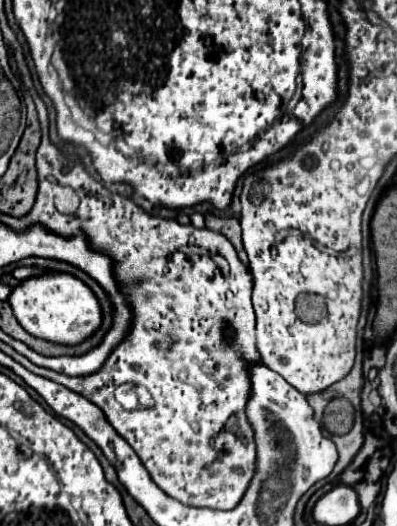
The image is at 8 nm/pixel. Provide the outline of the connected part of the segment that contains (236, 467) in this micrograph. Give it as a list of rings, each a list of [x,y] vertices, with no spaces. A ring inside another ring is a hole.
[[[48,134],[42,136],[36,152],[40,188],[32,212],[22,218],[22,228],[28,230],[30,226],[40,224],[62,238],[84,234],[92,250],[106,254],[114,262],[114,278],[118,278],[118,286],[122,286],[122,294],[132,310],[132,324],[124,340],[94,374],[74,378],[36,364],[30,366],[30,372],[54,380],[98,404],[110,426],[134,448],[152,480],[168,496],[188,506],[232,510],[242,500],[242,494],[246,492],[246,486],[250,486],[250,478],[256,470],[256,440],[246,418],[246,398],[250,398],[250,366],[262,364],[254,336],[254,278],[248,266],[240,262],[234,246],[224,234],[208,228],[198,230],[192,224],[182,226],[176,220],[152,218],[142,210],[122,210],[120,216],[118,200],[128,200],[126,196],[106,190],[84,170],[82,164],[74,166],[70,174],[62,174],[62,164],[64,154],[50,142]],[[58,186],[70,186],[80,196],[80,208],[72,216],[60,214],[54,208]],[[226,330],[232,330],[230,340],[226,340]]]

